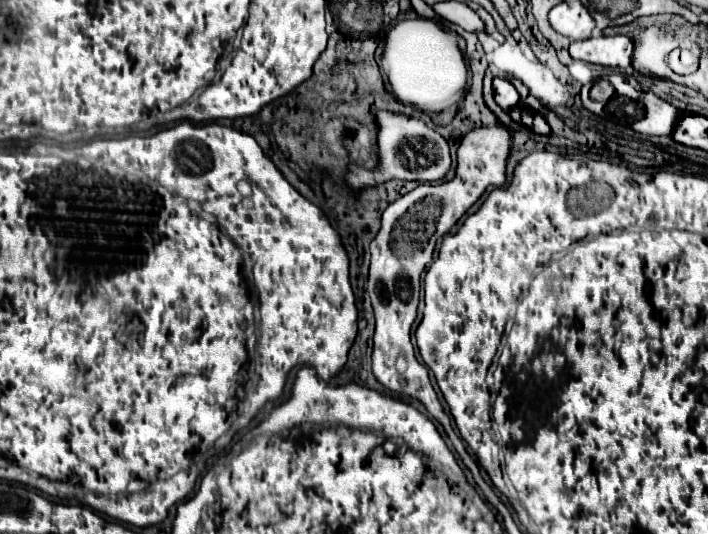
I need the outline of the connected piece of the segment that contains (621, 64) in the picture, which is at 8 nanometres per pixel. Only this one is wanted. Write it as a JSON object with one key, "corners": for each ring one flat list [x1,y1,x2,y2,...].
{"corners":[[592,36,570,44,572,58,610,68,628,68,632,64,632,52,634,44,628,36]]}

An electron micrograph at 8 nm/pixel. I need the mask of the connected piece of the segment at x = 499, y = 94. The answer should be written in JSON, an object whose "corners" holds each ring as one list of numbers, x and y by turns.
{"corners":[[496,78,494,80,494,98,496,98,496,102,504,108,504,110,512,110,514,106,518,106,518,102,520,102,520,94,518,94,518,90,508,82,508,80,504,80,504,78]]}

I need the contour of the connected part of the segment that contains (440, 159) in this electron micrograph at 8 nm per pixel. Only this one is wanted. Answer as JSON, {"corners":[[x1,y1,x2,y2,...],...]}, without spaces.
{"corners":[[378,112,378,148,380,148,380,164,376,170,366,170,362,166,350,166,350,174,346,176,346,182,352,190,360,190,366,186,376,186,380,182,386,182,390,178,398,180,422,180,422,182,434,182,448,174,452,166,450,158,450,146,448,140,442,138,436,130,428,128,422,120,392,114,392,112]]}

